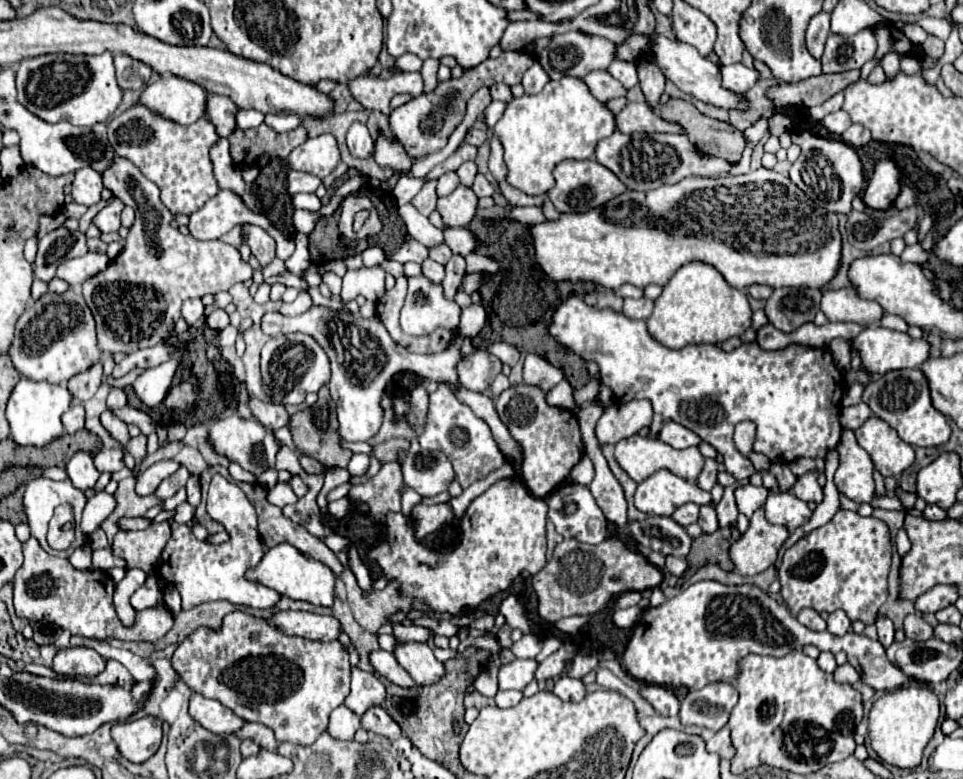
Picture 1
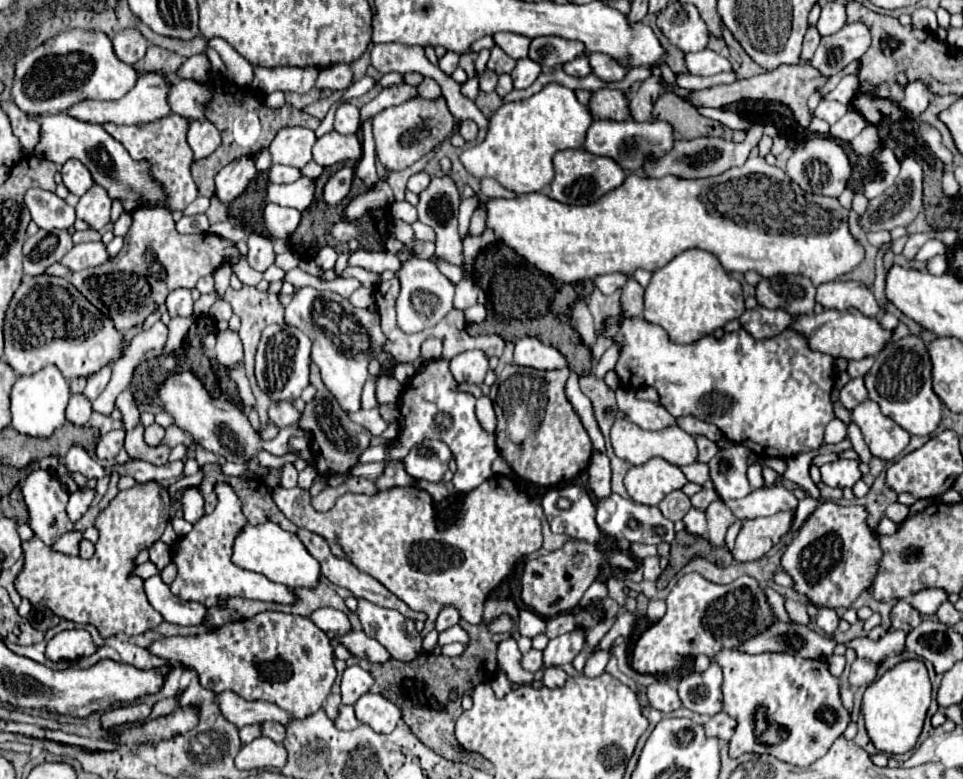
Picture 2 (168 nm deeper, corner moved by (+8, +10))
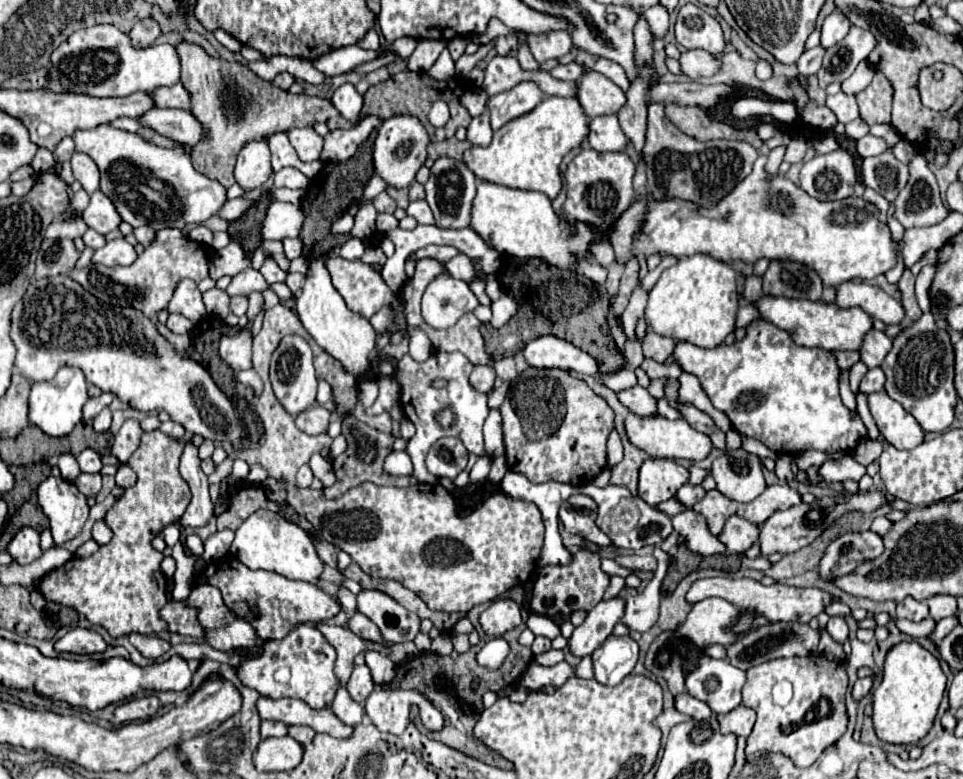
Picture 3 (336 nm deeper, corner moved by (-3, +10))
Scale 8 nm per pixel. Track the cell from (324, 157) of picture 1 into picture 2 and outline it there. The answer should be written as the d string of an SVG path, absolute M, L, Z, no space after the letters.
M284 127L270 143L268 151L274 165L282 163L292 167L304 167L308 161L312 161L314 143L314 131L306 127Z

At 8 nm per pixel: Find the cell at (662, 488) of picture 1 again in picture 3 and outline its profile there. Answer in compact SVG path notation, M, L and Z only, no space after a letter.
M645 459L639 469L639 497L649 505L667 501L687 483L687 477L687 469L671 459Z

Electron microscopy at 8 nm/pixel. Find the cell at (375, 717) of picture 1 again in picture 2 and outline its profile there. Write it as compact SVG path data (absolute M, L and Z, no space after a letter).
M366 693L356 701L354 709L356 709L356 719L360 723L370 725L378 733L392 733L400 721L398 707L388 699L384 699L382 695Z

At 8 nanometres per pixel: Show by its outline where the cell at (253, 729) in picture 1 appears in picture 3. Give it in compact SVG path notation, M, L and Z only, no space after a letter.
M289 727L289 735L295 739L295 741L299 741L301 745L307 745L309 741L313 741L313 737L317 735L311 727Z

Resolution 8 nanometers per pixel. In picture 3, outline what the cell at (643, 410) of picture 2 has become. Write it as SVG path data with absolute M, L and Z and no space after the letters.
M635 385L631 389L623 389L623 391L617 391L617 399L633 413L641 415L641 417L649 417L649 415L657 415L657 409L655 409L655 399L649 395L647 389L643 389L641 385Z

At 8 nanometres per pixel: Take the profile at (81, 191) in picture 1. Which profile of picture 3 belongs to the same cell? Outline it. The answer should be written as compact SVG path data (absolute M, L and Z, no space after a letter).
M73 153L71 167L73 167L75 179L83 185L83 189L89 195L93 195L99 189L99 169L97 169L95 161L85 153Z

